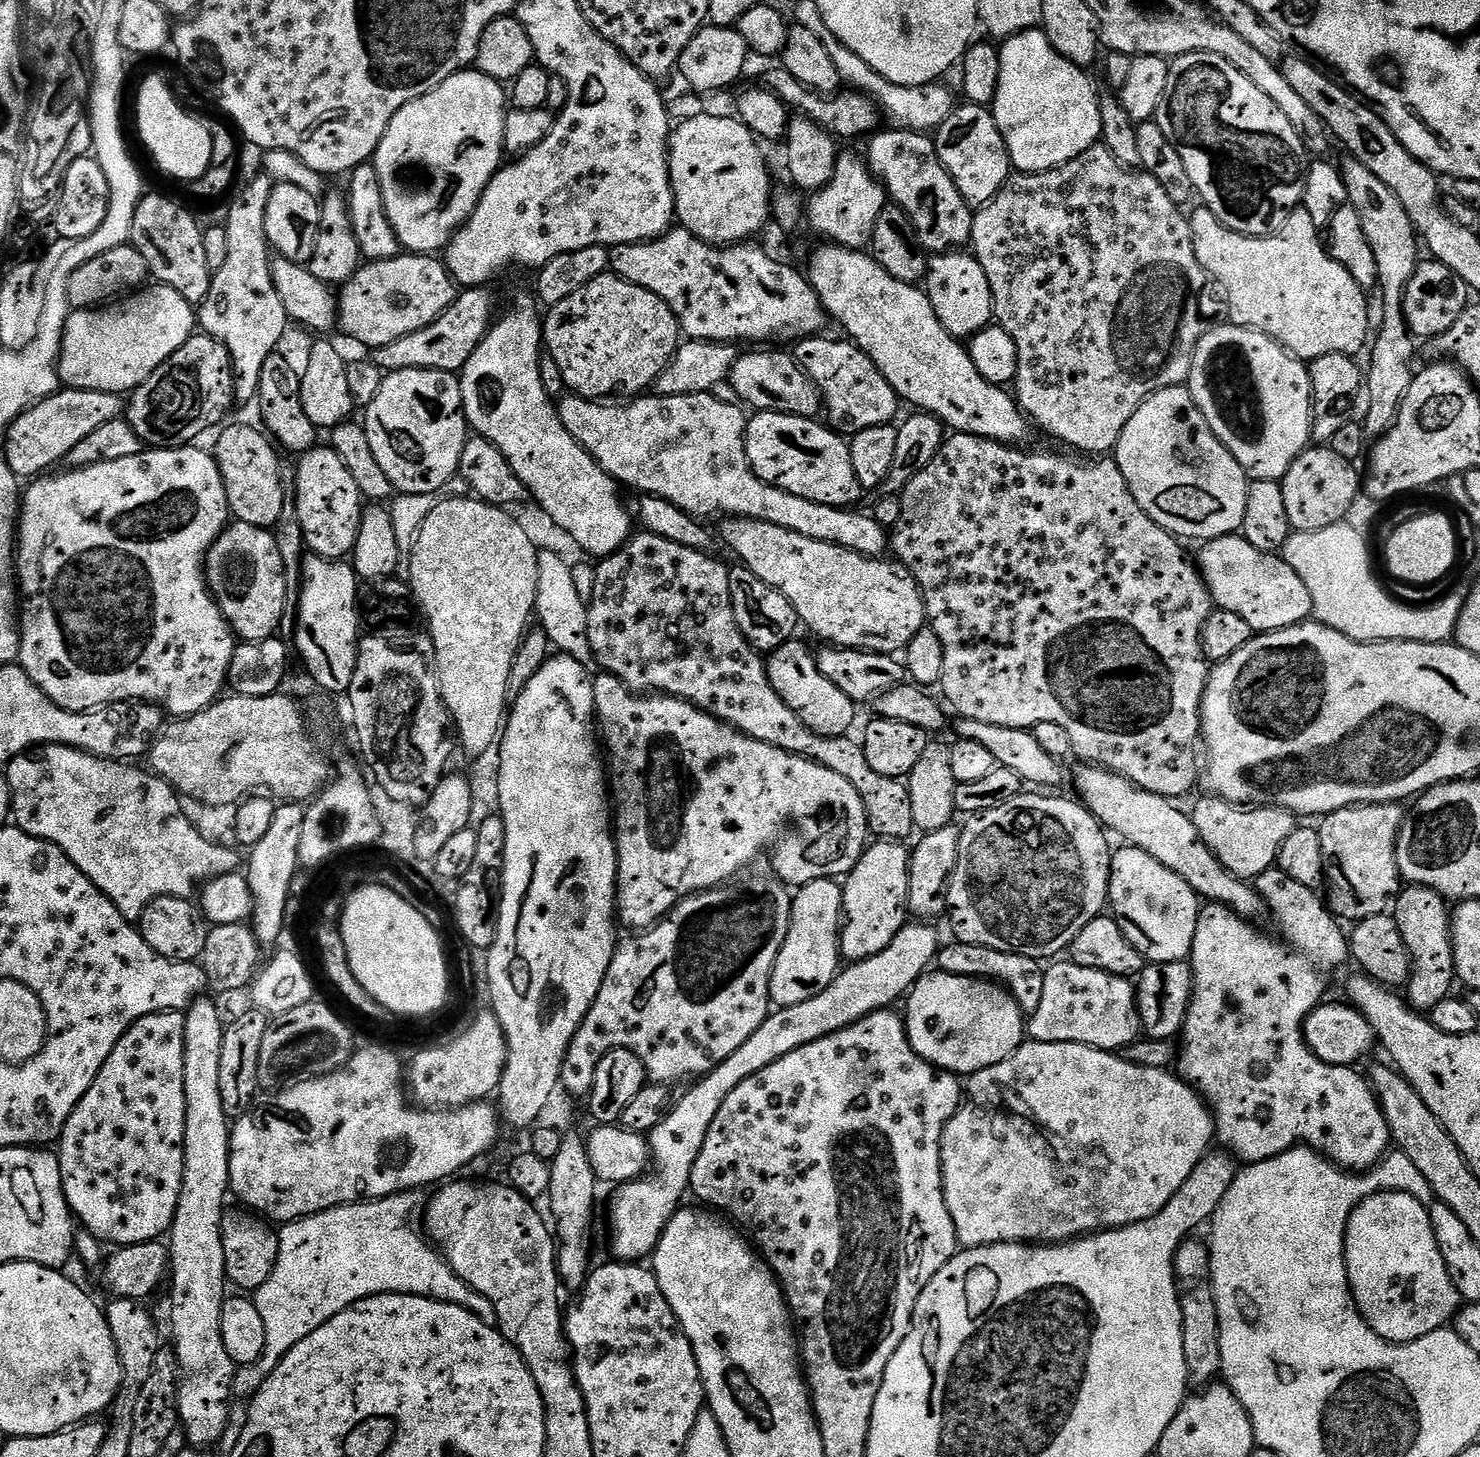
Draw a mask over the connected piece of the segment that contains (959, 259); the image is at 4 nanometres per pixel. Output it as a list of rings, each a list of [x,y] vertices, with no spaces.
[[[953,250],[933,255],[928,261],[926,291],[934,306],[934,314],[938,314],[938,322],[942,322],[952,336],[971,338],[993,323],[992,295],[986,270],[982,270],[975,256],[967,251]]]

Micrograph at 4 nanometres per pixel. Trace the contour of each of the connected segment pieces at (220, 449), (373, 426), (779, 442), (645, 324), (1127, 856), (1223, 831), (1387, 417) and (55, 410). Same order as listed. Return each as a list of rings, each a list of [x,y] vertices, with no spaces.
[[[248,424],[230,425],[217,438],[214,455],[222,474],[222,482],[226,486],[229,513],[236,520],[246,522],[250,526],[272,530],[282,518],[282,506],[286,499],[286,493],[284,493],[284,484],[280,481],[280,458],[276,454],[276,452],[278,453],[277,445],[259,427],[257,428],[251,428]]]
[[[398,370],[387,373],[374,397],[374,402],[363,413],[362,423],[366,430],[366,438],[370,442],[370,450],[374,450],[374,458],[378,458],[378,466],[386,470],[386,478],[390,478],[393,489],[400,494],[430,494],[437,492],[450,478],[460,471],[460,459],[464,443],[467,442],[470,429],[464,419],[464,403],[460,381],[453,373],[438,370]]]
[[[756,412],[744,430],[744,449],[753,474],[762,482],[786,490],[798,498],[831,508],[851,509],[860,500],[862,489],[854,474],[850,444],[819,419],[777,412]]]
[[[605,274],[586,282],[582,290],[574,290],[570,298],[551,305],[548,317],[542,320],[542,344],[547,355],[558,362],[562,370],[564,387],[569,393],[585,396],[587,400],[603,401],[621,392],[624,398],[636,398],[647,393],[655,385],[666,366],[676,357],[676,350],[682,343],[680,324],[676,315],[650,290],[631,284],[615,274]]]
[[[1120,846],[1112,853],[1112,873],[1110,874],[1110,886],[1108,887],[1108,904],[1111,915],[1122,923],[1122,934],[1130,938],[1130,946],[1138,950],[1138,954],[1144,956],[1148,964],[1161,964],[1162,962],[1178,962],[1188,960],[1194,946],[1194,934],[1198,930],[1198,918],[1202,907],[1201,897],[1196,895],[1174,870],[1162,866],[1158,858],[1150,858],[1146,850],[1131,846]]]
[[[1204,794],[1201,797],[1201,800],[1190,808],[1192,821],[1202,842],[1210,846],[1214,858],[1218,858],[1218,862],[1226,871],[1242,880],[1252,882],[1266,869],[1275,865],[1282,842],[1296,827],[1296,818],[1293,813],[1287,809],[1271,806],[1245,810],[1218,796]]]
[[[1351,158],[1339,165],[1340,176],[1346,182],[1348,203],[1358,210],[1358,218],[1362,218],[1362,230],[1366,234],[1366,242],[1374,250],[1374,262],[1378,262],[1378,293],[1384,299],[1384,317],[1380,320],[1380,333],[1375,333],[1372,348],[1372,361],[1366,364],[1366,400],[1368,396],[1368,413],[1362,417],[1365,432],[1369,437],[1379,438],[1392,427],[1400,409],[1406,390],[1410,390],[1414,367],[1412,359],[1416,356],[1416,344],[1408,323],[1404,317],[1404,291],[1414,278],[1414,270],[1421,259],[1421,245],[1418,243],[1416,227],[1410,222],[1406,210],[1402,210],[1402,202],[1371,170],[1366,170],[1362,162]]]
[[[61,387],[52,396],[46,397],[45,400],[31,408],[25,409],[23,414],[17,418],[7,432],[2,437],[4,443],[4,452],[2,458],[10,466],[10,470],[17,478],[36,478],[41,474],[47,473],[56,463],[67,461],[70,450],[78,446],[91,434],[92,431],[104,425],[105,422],[114,422],[121,419],[126,412],[126,400],[121,393],[107,392],[106,390],[82,390],[81,388]]]

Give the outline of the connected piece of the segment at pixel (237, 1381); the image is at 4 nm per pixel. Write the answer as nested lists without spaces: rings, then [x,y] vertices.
[[[419,1191],[399,1192],[381,1200],[369,1200],[358,1204],[343,1204],[313,1216],[303,1216],[301,1220],[287,1221],[279,1229],[280,1249],[273,1272],[263,1286],[254,1292],[254,1303],[258,1314],[262,1314],[262,1326],[266,1330],[266,1342],[262,1354],[256,1363],[246,1364],[236,1369],[236,1376],[232,1380],[233,1397],[251,1398],[263,1386],[266,1378],[280,1364],[280,1359],[302,1338],[314,1334],[318,1326],[330,1322],[342,1310],[367,1296],[381,1296],[382,1294],[398,1294],[399,1296],[425,1296],[427,1300],[441,1300],[454,1306],[462,1306],[470,1310],[486,1326],[495,1328],[497,1324],[497,1310],[488,1298],[478,1294],[444,1261],[444,1257],[425,1237],[421,1229],[412,1225],[412,1219],[417,1219],[422,1208]]]

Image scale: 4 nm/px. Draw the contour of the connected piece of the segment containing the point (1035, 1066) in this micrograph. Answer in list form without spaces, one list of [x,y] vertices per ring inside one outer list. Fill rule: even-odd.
[[[1025,1042],[1021,1044],[1020,1049],[1018,1049],[1018,1051],[1010,1058],[1006,1058],[994,1066],[983,1068],[982,1071],[974,1073],[967,1081],[966,1099],[961,1103],[960,1111],[957,1112],[956,1117],[948,1123],[942,1136],[942,1146],[940,1147],[942,1186],[944,1187],[946,1206],[950,1210],[950,1216],[954,1218],[957,1241],[959,1241],[964,1248],[981,1248],[987,1244],[1019,1244],[1021,1242],[1043,1242],[1045,1245],[1051,1246],[1089,1234],[1103,1232],[1110,1228],[1125,1228],[1126,1226],[1137,1224],[1148,1218],[1154,1218],[1154,1216],[1170,1202],[1170,1198],[1174,1198],[1174,1194],[1178,1194],[1178,1190],[1182,1190],[1182,1182],[1186,1182],[1186,1178],[1190,1178],[1190,1174],[1194,1174],[1198,1162],[1203,1156],[1208,1155],[1215,1140],[1216,1121],[1213,1117],[1212,1109],[1205,1104],[1203,1096],[1201,1096],[1195,1088],[1191,1088],[1186,1081],[1180,1079],[1179,1075],[1173,1074],[1171,1071],[1163,1068],[1134,1066],[1130,1062],[1126,1062],[1123,1055],[1103,1052],[1102,1050],[1091,1048],[1085,1044],[1038,1044],[1035,1042]]]

